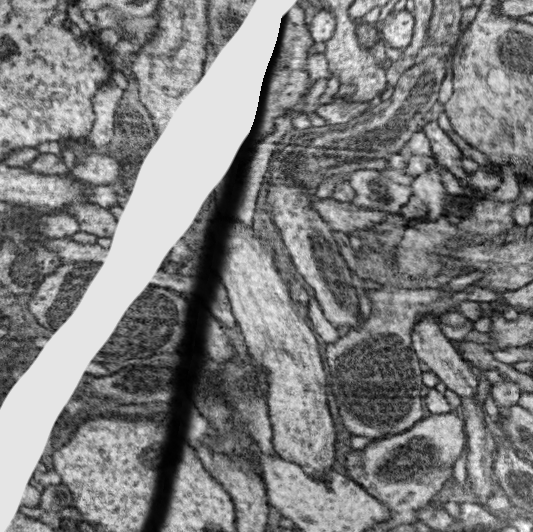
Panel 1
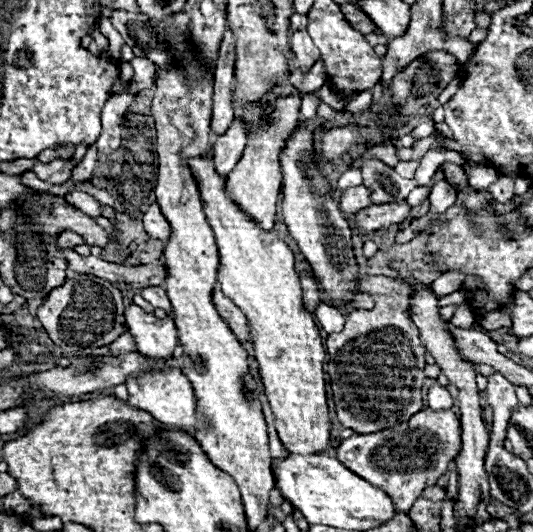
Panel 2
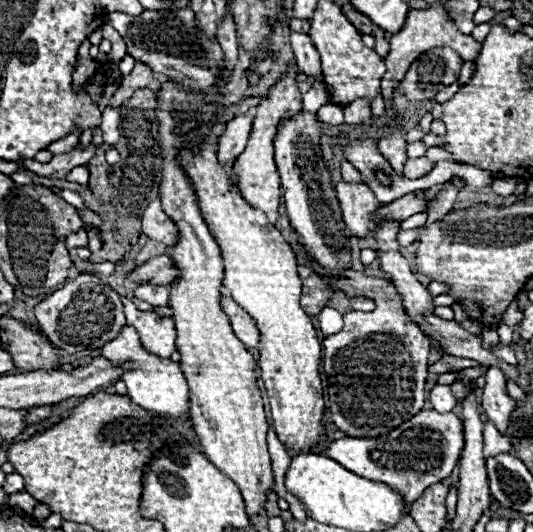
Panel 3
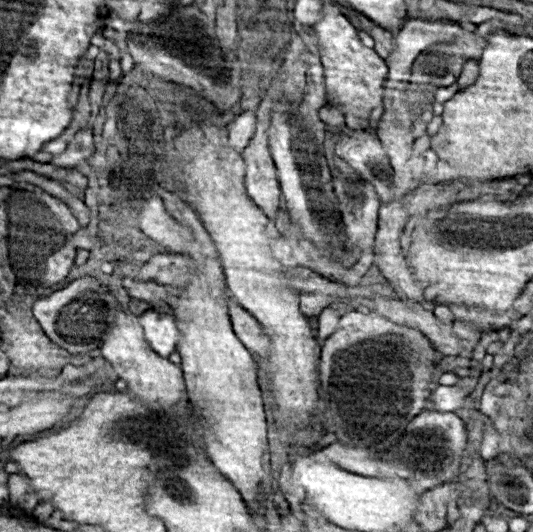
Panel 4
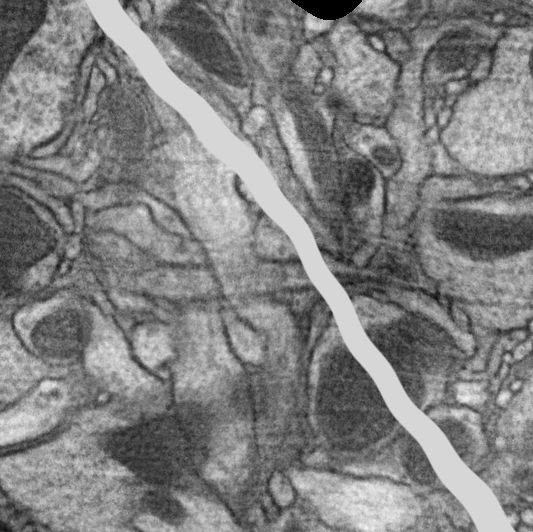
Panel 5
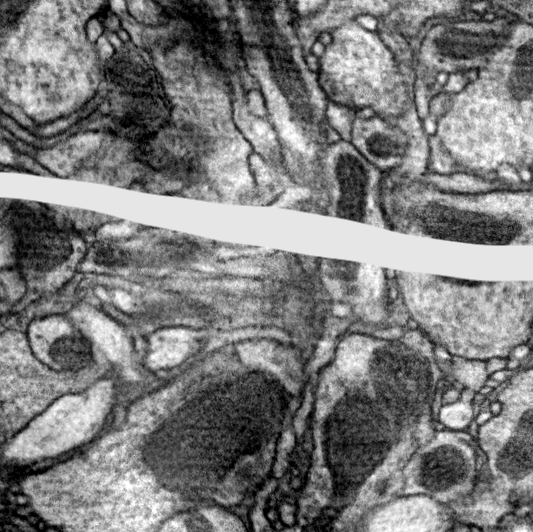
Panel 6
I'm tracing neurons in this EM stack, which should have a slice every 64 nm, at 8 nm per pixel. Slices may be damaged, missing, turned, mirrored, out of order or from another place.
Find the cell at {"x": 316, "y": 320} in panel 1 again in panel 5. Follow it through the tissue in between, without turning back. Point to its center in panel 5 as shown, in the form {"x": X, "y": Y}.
{"x": 314, "y": 334}

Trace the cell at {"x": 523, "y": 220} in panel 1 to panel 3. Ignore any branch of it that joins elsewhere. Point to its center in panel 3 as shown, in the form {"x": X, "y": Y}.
{"x": 503, "y": 186}

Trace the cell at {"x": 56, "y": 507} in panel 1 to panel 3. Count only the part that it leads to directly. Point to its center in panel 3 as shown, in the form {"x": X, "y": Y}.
{"x": 13, "y": 484}

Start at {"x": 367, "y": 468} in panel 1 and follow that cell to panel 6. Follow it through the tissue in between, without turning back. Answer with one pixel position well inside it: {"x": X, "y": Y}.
{"x": 442, "y": 466}

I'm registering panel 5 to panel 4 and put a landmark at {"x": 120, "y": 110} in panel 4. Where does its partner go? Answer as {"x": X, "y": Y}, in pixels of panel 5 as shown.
{"x": 113, "y": 116}

